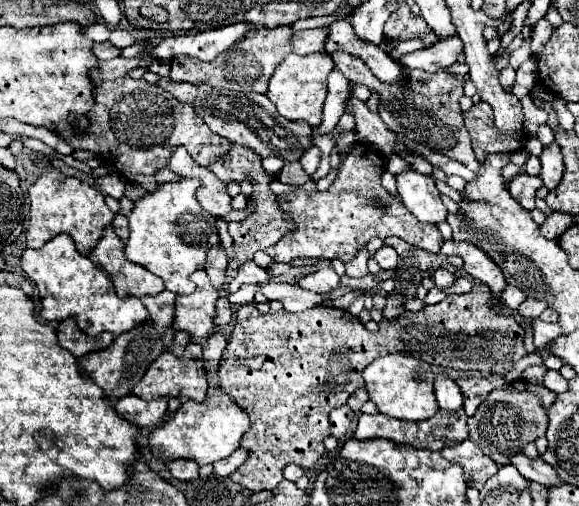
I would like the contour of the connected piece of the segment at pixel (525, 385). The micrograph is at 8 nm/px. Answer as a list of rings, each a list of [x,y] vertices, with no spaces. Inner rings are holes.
[[[516,380],[508,386],[492,390],[486,400],[480,404],[474,416],[468,418],[470,440],[482,448],[486,456],[490,456],[498,466],[508,464],[508,456],[516,456],[522,452],[526,444],[546,434],[548,428],[548,408],[554,402],[556,394],[540,384],[532,384],[526,380]]]

